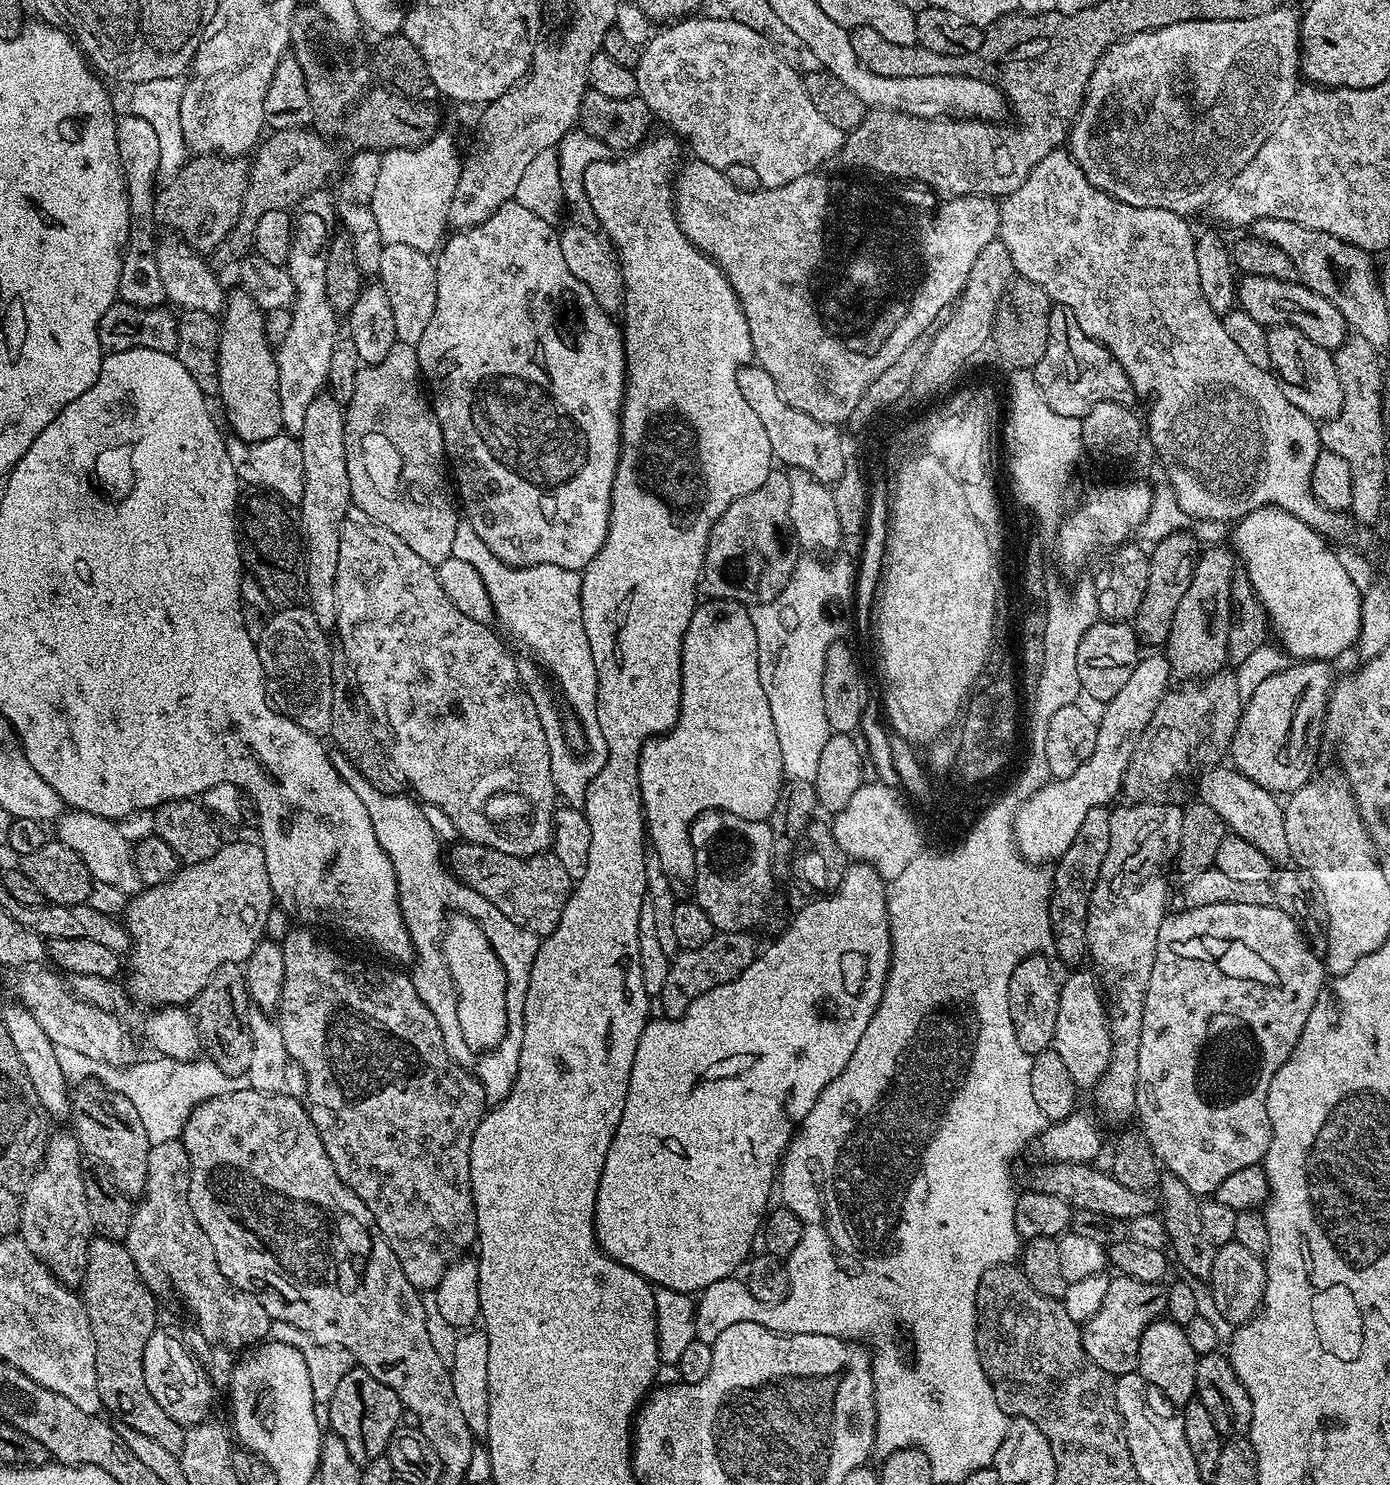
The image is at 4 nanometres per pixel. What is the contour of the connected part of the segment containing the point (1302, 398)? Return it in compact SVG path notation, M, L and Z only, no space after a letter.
M1277 326L1267 329L1268 349L1270 358L1268 368L1273 376L1280 382L1282 394L1302 414L1306 414L1317 422L1335 420L1336 415L1342 410L1342 386L1338 382L1338 370L1333 353L1327 348L1320 348L1306 334L1297 328Z

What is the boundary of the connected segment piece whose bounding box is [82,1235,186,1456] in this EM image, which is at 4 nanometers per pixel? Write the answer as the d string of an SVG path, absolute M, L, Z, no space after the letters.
M97 1235L88 1246L82 1299L90 1318L90 1330L94 1334L98 1394L104 1408L112 1411L119 1423L146 1434L163 1449L179 1456L183 1450L185 1425L174 1422L174 1418L170 1418L170 1414L166 1414L166 1410L162 1410L162 1406L154 1402L150 1386L146 1386L146 1342L150 1342L150 1334L154 1334L158 1327L156 1300L152 1296L155 1296L153 1289L138 1274L127 1243Z

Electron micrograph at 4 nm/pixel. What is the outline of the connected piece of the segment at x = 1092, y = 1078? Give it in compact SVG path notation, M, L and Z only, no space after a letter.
M1085 970L1073 971L1068 981L1059 985L1060 1005L1058 1006L1054 1050L1066 1062L1072 1081L1077 1089L1095 1089L1103 1078L1112 1060L1114 1045L1110 1027L1110 1012L1102 999L1102 988L1097 977Z

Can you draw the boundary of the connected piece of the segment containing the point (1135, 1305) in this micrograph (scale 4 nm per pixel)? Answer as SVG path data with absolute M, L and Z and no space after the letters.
M1115 1275L1108 1283L1106 1298L1097 1315L1083 1323L1081 1336L1087 1356L1113 1377L1139 1369L1142 1334L1167 1309L1167 1293L1157 1284L1138 1282L1129 1276Z

